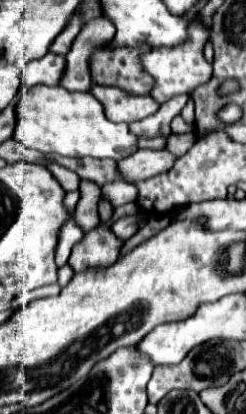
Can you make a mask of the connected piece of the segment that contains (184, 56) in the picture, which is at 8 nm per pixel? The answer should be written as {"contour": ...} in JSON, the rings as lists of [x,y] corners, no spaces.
{"contour":[[[192,20],[192,42],[188,42],[188,46],[176,46],[176,50],[168,50],[168,48],[150,50],[140,56],[142,68],[154,78],[154,86],[152,86],[150,96],[158,104],[168,102],[176,94],[190,94],[200,84],[206,84],[212,78],[212,64],[208,64],[202,54],[206,40],[208,40],[208,30],[198,20]]]}

